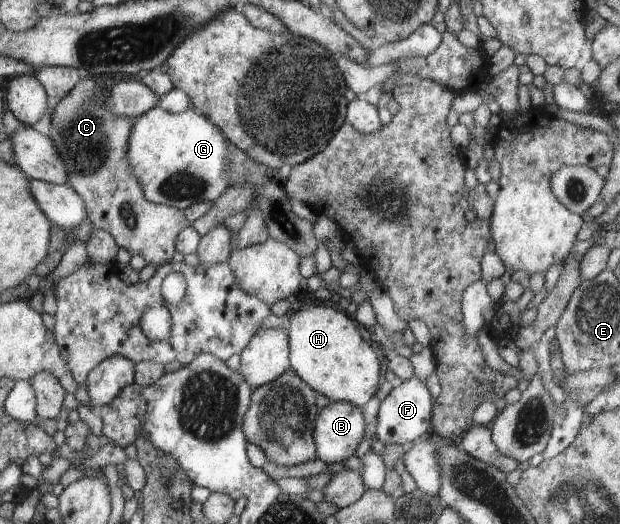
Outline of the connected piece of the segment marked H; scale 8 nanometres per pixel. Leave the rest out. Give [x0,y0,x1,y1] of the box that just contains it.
[287,304,380,407]

